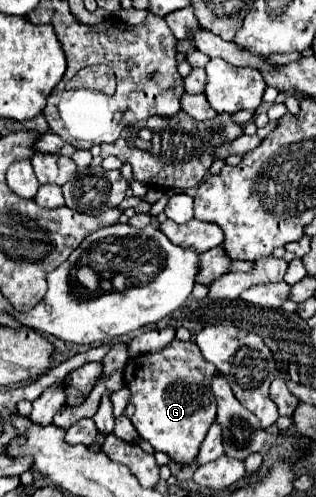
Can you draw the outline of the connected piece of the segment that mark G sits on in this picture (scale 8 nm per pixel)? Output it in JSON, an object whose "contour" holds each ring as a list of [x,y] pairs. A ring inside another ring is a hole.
{"contour":[[[173,340],[161,352],[135,356],[127,362],[123,372],[125,386],[131,390],[131,400],[123,414],[155,450],[165,452],[177,464],[193,464],[217,412],[211,392],[211,378],[215,372],[217,368],[205,362],[195,342]]]}

